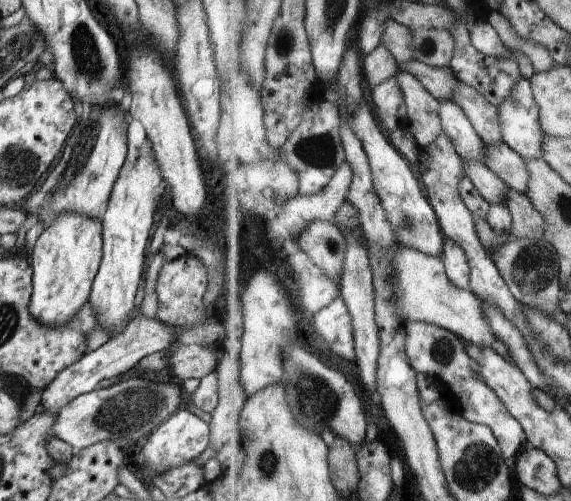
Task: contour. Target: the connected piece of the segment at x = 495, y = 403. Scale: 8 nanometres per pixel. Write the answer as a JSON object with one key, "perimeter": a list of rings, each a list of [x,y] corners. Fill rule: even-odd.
{"perimeter":[[[419,321],[411,323],[409,330],[410,335],[407,344],[414,367],[419,372],[436,375],[445,383],[448,383],[457,396],[464,417],[468,421],[493,427],[501,440],[506,457],[508,459],[514,456],[519,457],[524,451],[525,444],[529,441],[528,431],[526,431],[524,424],[510,411],[500,394],[486,379],[480,377],[482,364],[474,361],[466,353],[466,345],[468,344],[468,347],[470,347],[470,343],[455,331],[432,322]]]}

